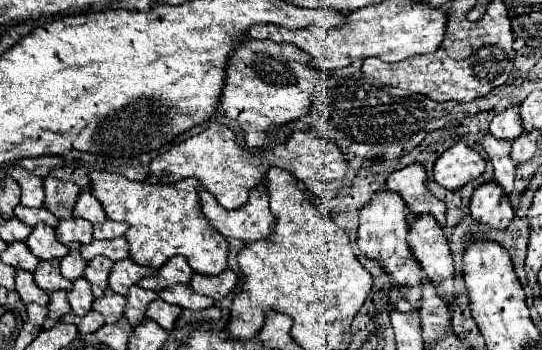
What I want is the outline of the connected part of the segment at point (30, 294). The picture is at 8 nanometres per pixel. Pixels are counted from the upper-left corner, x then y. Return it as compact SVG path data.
M16 271L16 291L20 293L24 303L38 303L38 305L48 305L48 293L42 291L36 281L34 275L28 271Z

